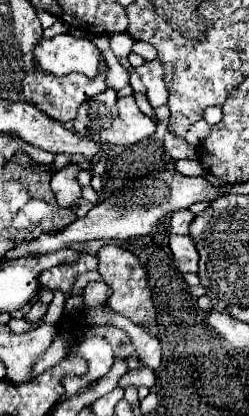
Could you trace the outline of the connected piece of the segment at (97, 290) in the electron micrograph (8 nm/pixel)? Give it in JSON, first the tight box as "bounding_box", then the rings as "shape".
{"bounding_box":[84,282,110,306],"shape":[[[90,282],[84,288],[84,300],[86,306],[104,306],[108,302],[108,294],[110,294],[110,286],[106,282]]]}

